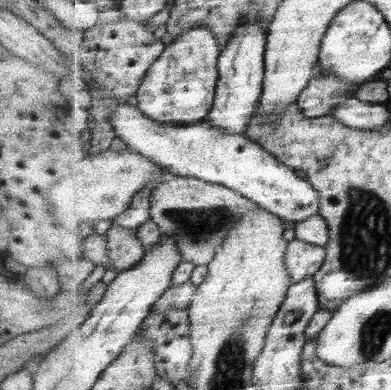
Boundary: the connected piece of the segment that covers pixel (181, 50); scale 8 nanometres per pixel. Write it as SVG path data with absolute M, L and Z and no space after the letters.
M205 26L178 36L150 67L137 90L136 105L147 117L161 123L192 126L206 120L212 110L219 79L222 50L214 33Z

